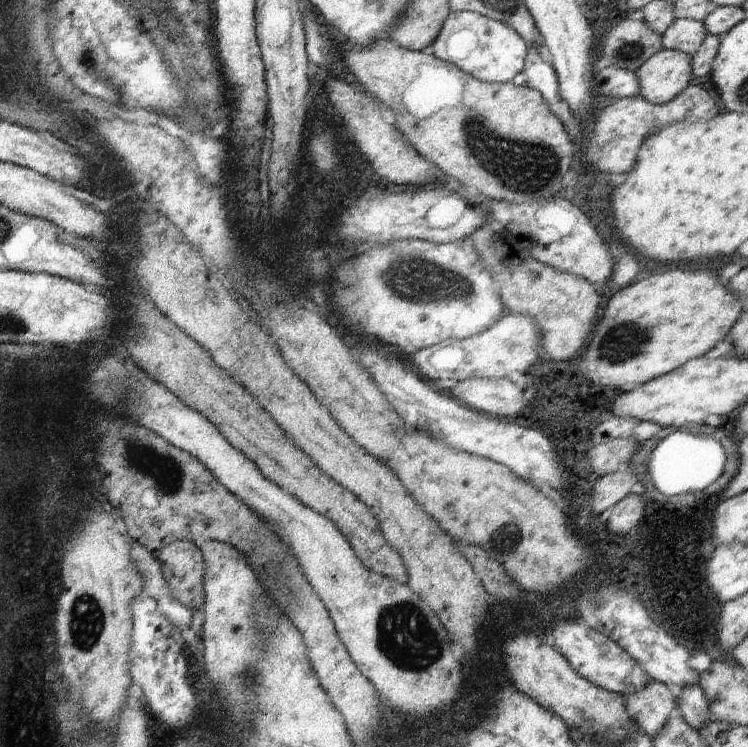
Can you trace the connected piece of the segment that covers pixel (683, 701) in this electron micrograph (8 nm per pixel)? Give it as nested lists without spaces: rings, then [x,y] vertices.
[[[686,685],[675,701],[681,715],[696,731],[708,720],[714,719],[709,712],[704,691],[699,685]]]

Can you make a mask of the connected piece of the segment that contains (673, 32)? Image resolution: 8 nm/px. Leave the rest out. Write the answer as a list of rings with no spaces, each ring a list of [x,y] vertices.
[[[676,19],[664,34],[661,34],[661,43],[664,49],[672,49],[693,55],[704,39],[707,30],[702,21],[694,19]]]

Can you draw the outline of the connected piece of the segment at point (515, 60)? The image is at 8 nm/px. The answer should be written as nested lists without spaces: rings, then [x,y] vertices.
[[[462,11],[451,12],[446,17],[439,35],[422,51],[455,64],[461,71],[471,74],[479,81],[502,84],[511,82],[516,74],[524,70],[529,49],[527,42],[503,21]]]

